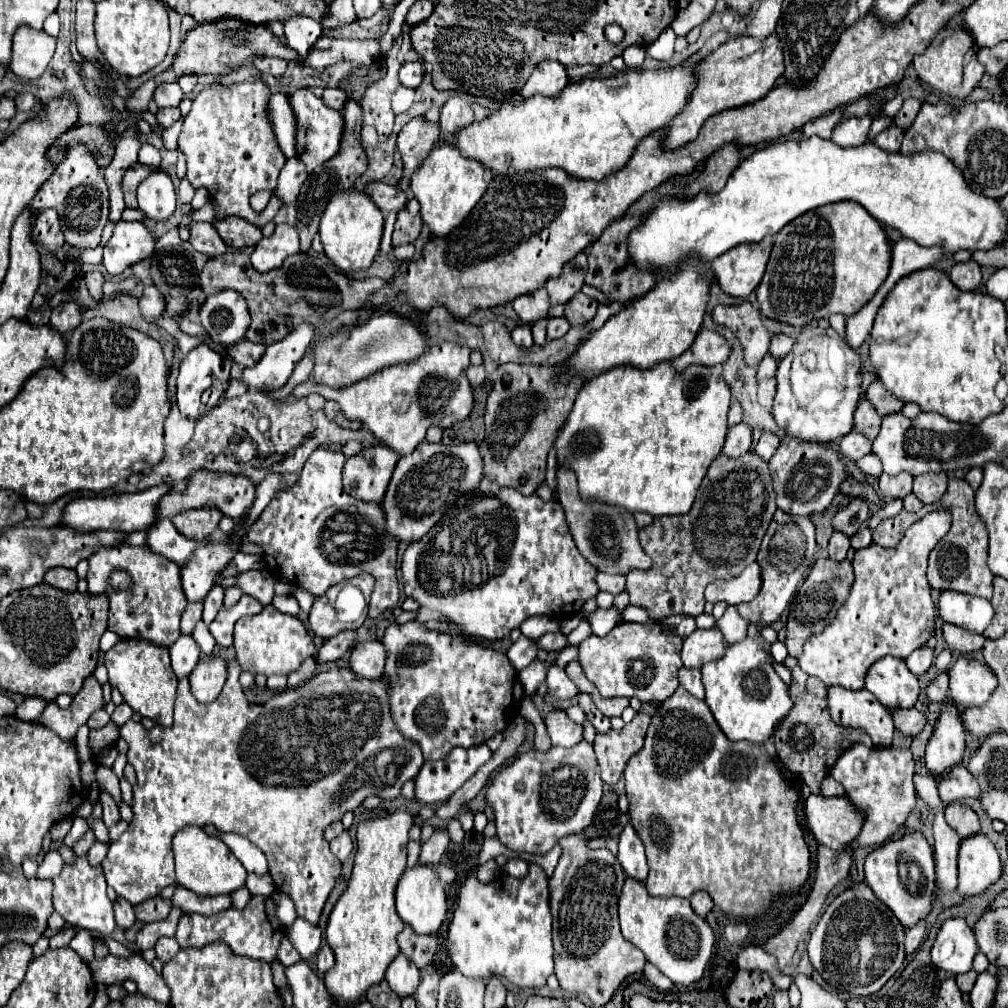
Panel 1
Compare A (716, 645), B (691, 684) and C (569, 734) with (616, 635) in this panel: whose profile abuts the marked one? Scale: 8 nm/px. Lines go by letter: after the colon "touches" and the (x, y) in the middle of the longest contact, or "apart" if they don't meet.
A: touches (680, 652)
B: touches (677, 675)
C: apart

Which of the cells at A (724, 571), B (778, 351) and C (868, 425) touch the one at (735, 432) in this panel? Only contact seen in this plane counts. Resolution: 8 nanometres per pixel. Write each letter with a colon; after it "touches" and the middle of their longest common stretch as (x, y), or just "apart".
A: touches (733, 457)
B: apart
C: apart

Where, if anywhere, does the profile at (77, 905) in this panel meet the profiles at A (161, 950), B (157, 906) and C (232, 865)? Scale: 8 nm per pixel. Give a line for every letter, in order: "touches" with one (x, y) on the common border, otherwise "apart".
A: apart
B: apart
C: apart

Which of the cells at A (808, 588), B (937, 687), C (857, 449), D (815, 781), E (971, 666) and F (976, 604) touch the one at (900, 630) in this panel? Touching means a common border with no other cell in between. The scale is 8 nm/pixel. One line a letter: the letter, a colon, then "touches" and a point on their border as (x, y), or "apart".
A: touches (836, 612)
B: apart
C: apart
D: touches (812, 676)
E: apart
F: touches (936, 613)

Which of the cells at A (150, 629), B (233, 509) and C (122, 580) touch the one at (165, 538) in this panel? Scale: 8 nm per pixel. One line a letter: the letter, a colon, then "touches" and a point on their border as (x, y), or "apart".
A: touches (163, 556)
B: touches (163, 519)
C: apart

